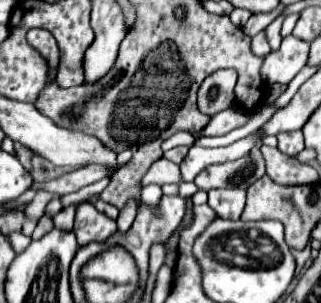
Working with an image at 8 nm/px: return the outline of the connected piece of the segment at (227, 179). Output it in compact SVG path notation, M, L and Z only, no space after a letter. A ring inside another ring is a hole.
M261 142L253 146L253 152L245 154L233 162L221 162L215 166L207 166L197 178L195 184L199 190L211 188L249 188L255 180L265 174L265 160L261 154Z

